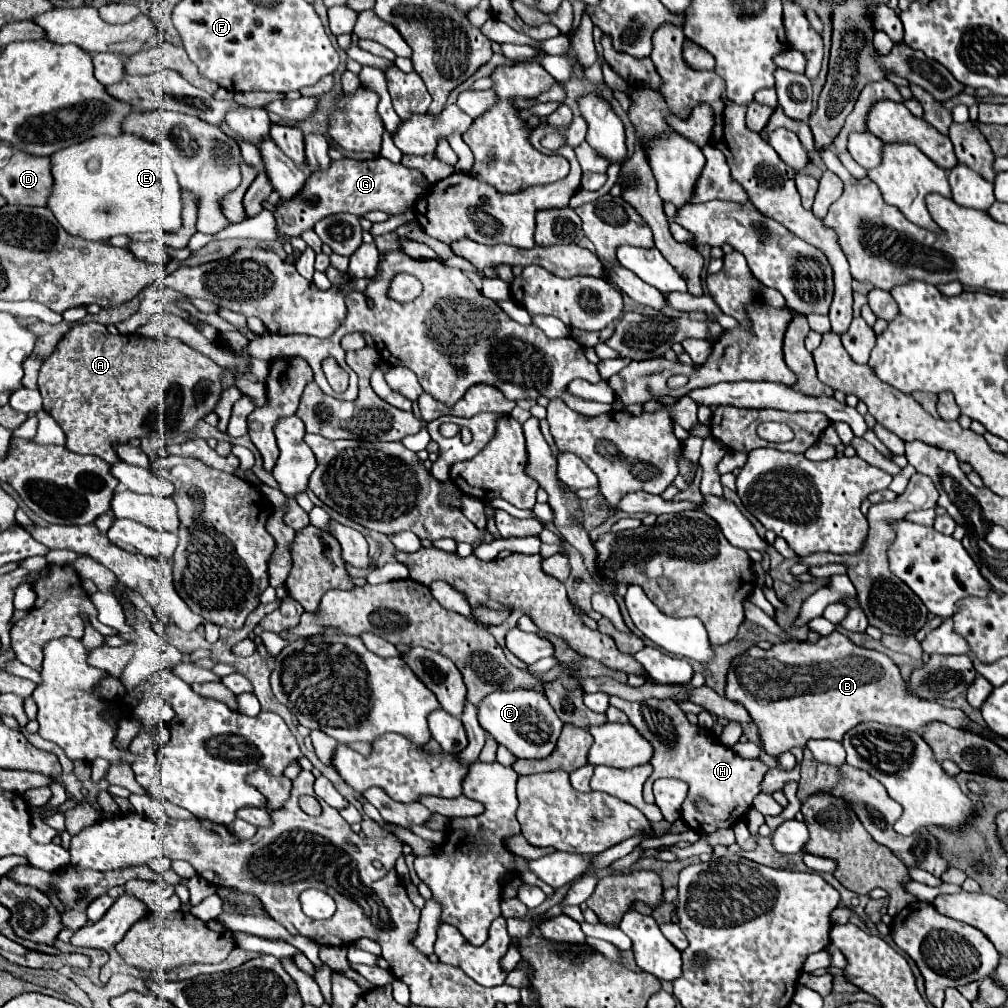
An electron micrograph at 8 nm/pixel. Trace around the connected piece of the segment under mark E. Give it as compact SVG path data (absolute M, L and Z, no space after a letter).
M130 133L120 137L92 137L78 145L66 147L50 157L54 189L48 199L48 207L60 221L60 225L72 233L90 241L110 239L114 235L132 237L144 233L144 239L155 238L155 231L176 233L182 225L182 187L178 187L178 177L172 169L172 161L162 149L146 139Z

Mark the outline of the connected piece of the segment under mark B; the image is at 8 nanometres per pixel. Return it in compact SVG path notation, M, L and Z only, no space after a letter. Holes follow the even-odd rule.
M838 631L820 637L816 643L776 643L768 651L752 647L734 659L728 671L726 697L746 707L758 725L762 749L772 757L794 747L806 749L810 739L842 741L844 733L864 721L908 731L922 731L932 721L942 721L956 729L962 725L962 717L972 721L960 709L948 709L910 693L898 665L888 655L858 647ZM782 687L802 687L802 695L786 695Z

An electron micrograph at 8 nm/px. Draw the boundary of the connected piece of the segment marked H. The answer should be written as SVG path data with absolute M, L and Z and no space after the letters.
M610 697L610 705L618 707L620 711L624 711L630 719L630 723L654 745L654 757L650 761L650 765L654 767L654 773L650 775L650 779L644 785L644 799L648 803L654 803L654 795L652 795L652 783L658 777L674 777L680 779L684 783L688 783L688 797L682 803L682 819L686 821L686 825L698 833L710 833L716 831L720 827L732 827L734 823L742 821L746 817L746 813L752 807L754 797L760 793L760 781L764 777L764 773L768 771L768 767L758 761L758 759L742 759L740 755L736 755L730 747L716 743L712 733L704 731L698 725L690 725L690 721L686 719L686 715L678 709L678 705L672 699L650 699L650 701L624 701L620 697Z

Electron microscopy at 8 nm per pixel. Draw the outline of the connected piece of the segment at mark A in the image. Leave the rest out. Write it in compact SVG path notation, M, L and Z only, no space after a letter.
M80 323L64 335L64 339L56 345L56 351L42 363L40 393L44 399L44 411L50 413L66 433L68 449L82 455L96 455L114 465L122 461L118 453L114 453L114 445L122 445L122 441L128 443L134 437L142 439L156 435L158 421L162 425L160 433L166 433L166 429L170 429L176 435L194 429L200 419L216 409L224 391L222 377L226 373L234 371L220 367L208 355L196 351L180 339L150 339L138 333L112 335L100 323Z

